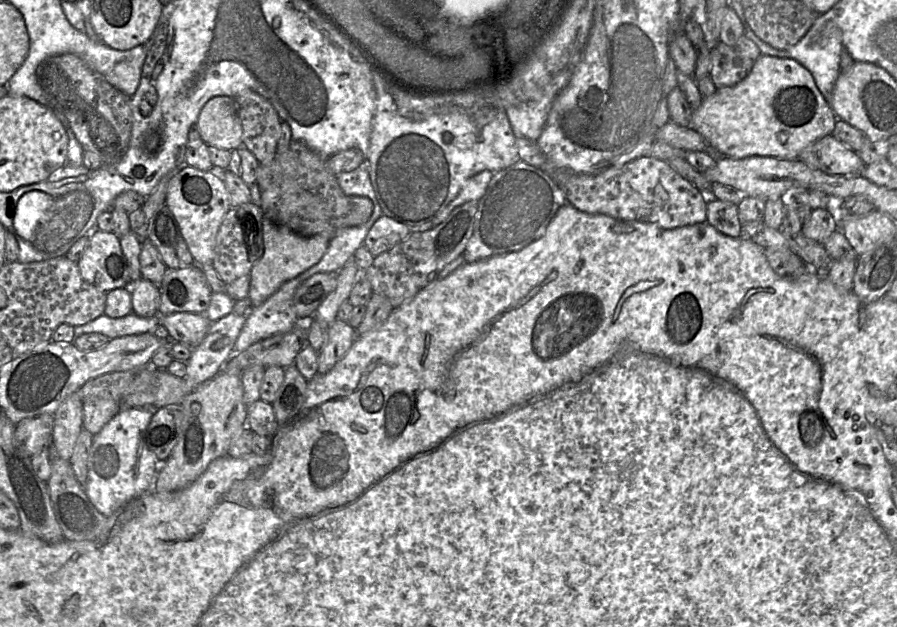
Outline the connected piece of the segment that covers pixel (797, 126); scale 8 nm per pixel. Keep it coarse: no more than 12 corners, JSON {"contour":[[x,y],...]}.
{"contour":[[761,55],[689,127],[717,156],[794,159],[837,119],[812,74]]}

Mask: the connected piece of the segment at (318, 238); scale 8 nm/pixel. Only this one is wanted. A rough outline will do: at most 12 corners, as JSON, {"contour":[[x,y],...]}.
{"contour":[[262,220],[264,254],[248,299],[264,303],[316,265],[330,237]]}

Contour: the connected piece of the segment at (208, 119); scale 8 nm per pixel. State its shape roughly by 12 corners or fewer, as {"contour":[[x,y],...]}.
{"contour":[[234,97],[211,98],[196,128],[208,146],[243,145]]}

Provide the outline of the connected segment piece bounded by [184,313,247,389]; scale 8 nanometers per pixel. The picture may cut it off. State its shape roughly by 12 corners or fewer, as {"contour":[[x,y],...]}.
{"contour":[[247,315],[212,322],[191,350],[192,389],[211,380],[231,357]]}

